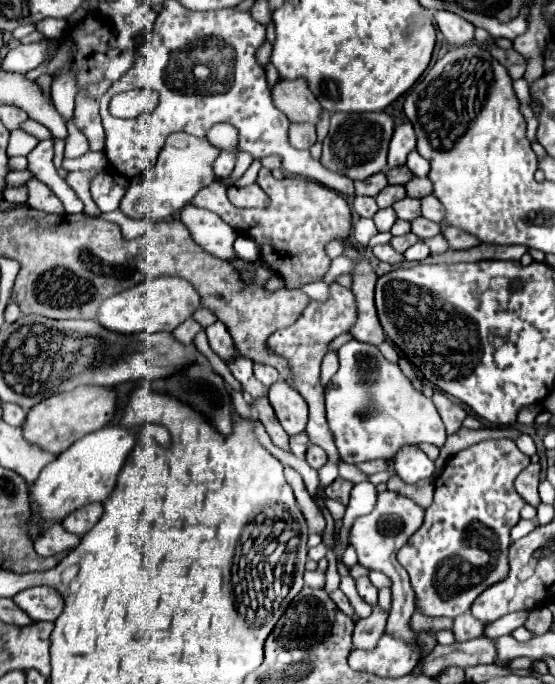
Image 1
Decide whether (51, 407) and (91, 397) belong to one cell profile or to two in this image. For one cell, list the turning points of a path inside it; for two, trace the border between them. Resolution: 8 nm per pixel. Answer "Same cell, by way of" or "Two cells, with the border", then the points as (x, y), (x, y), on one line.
Same cell, by way of (71, 404)

